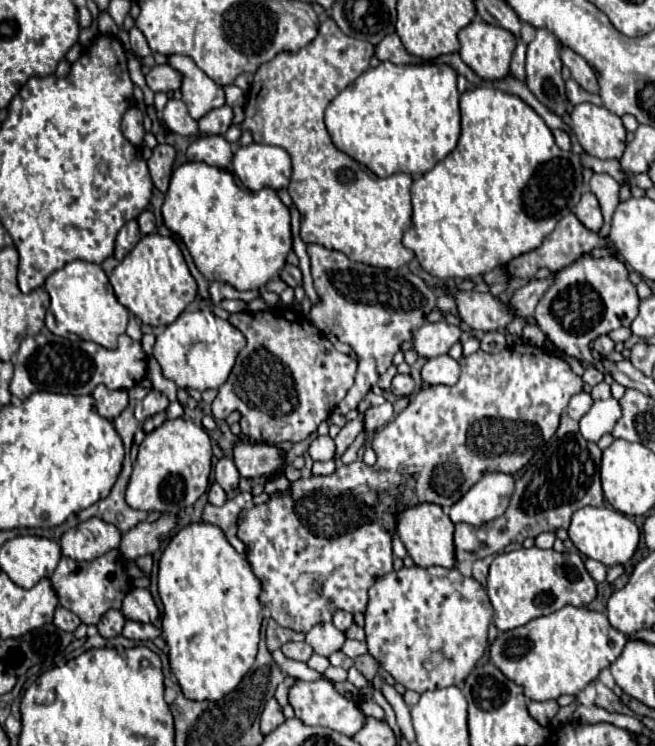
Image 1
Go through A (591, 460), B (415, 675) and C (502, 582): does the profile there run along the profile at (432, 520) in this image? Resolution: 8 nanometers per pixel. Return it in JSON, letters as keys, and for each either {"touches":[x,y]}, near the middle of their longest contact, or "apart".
{"A":{"touches":[453,546]},"B":{"touches":[434,565]},"C":"apart"}

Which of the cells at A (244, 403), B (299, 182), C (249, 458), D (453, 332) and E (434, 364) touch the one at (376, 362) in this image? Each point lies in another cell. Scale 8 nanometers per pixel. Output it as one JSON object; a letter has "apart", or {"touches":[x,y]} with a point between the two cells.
{"A":{"touches":[351,385]},"B":{"touches":[352,258]},"C":"apart","D":{"touches":[416,329]},"E":"apart"}

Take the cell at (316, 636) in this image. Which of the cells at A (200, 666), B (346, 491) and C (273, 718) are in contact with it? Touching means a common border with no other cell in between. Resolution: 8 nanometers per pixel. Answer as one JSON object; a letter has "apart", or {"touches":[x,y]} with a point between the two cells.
{"A":"apart","B":{"touches":[318,623]},"C":"apart"}

